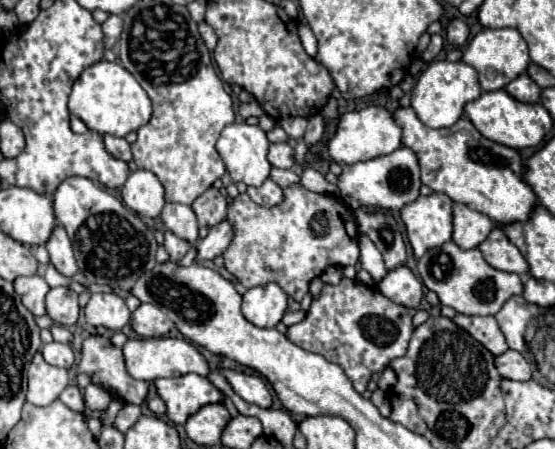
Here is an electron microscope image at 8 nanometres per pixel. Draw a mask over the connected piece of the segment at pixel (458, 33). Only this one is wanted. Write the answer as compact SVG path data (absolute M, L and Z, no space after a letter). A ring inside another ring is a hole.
M462 19L448 21L448 25L446 25L446 41L450 45L460 47L460 45L466 43L466 39L468 39L468 25Z

